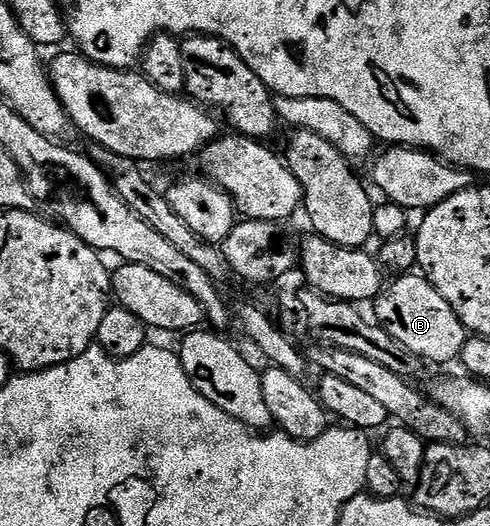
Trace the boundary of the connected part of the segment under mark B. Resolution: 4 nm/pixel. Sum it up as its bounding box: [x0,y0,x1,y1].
[375,272,470,364]

